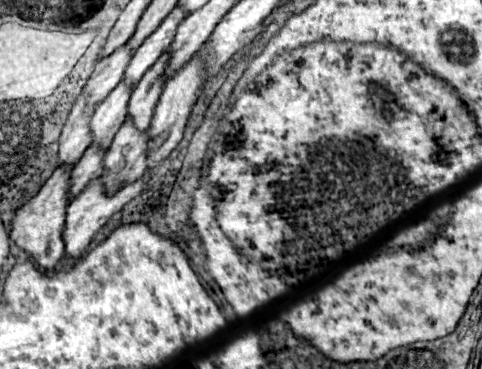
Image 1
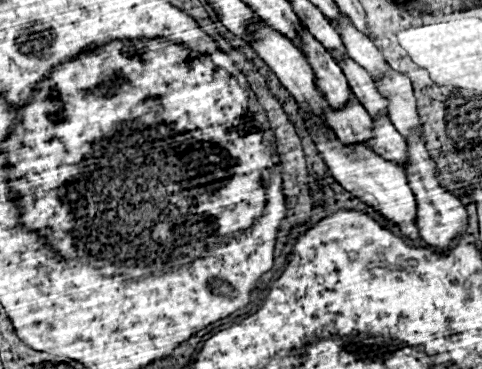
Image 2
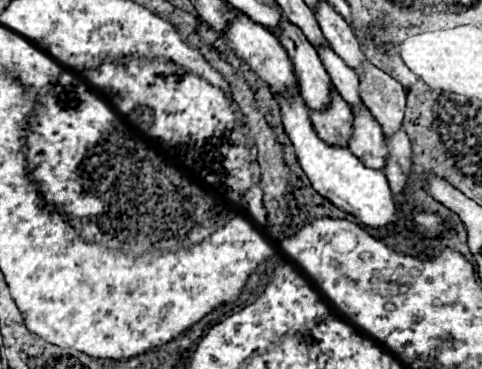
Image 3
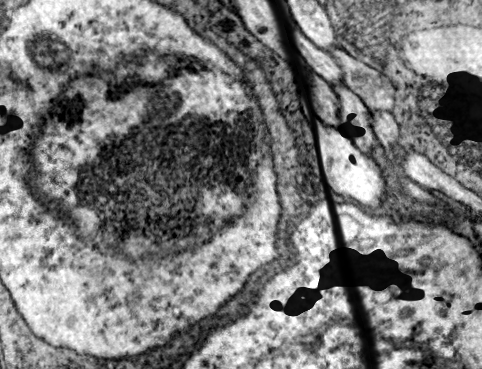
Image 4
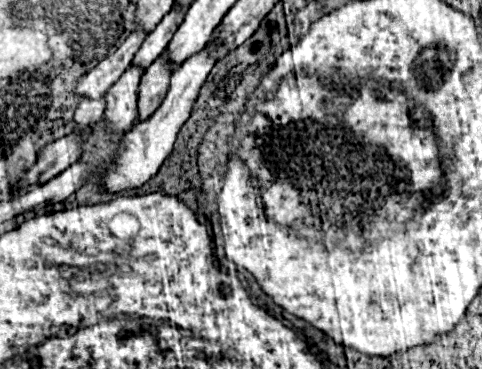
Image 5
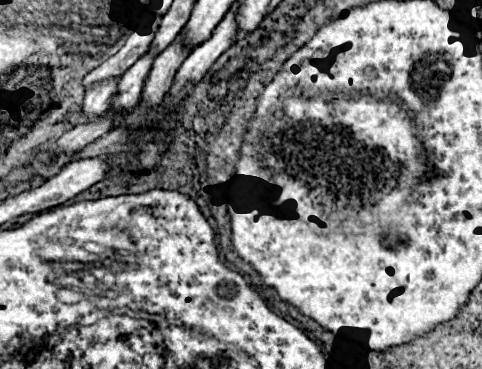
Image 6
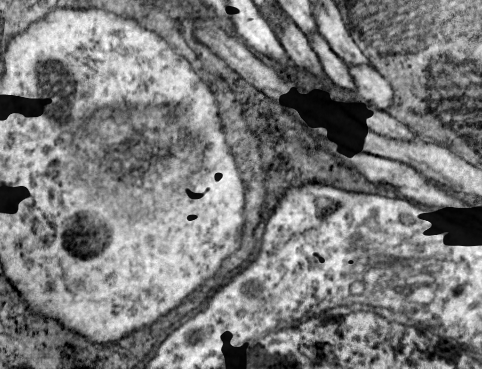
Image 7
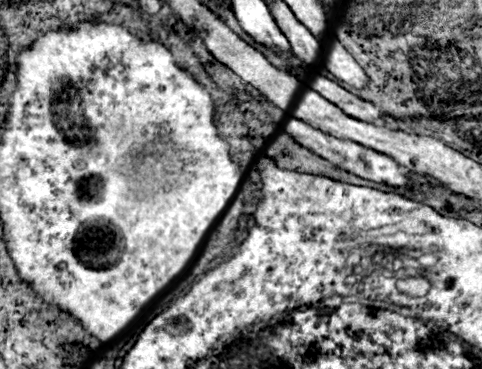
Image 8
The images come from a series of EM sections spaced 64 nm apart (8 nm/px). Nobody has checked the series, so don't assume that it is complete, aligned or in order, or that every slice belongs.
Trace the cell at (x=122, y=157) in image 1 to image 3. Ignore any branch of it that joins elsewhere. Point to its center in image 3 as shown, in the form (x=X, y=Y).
(x=334, y=123)

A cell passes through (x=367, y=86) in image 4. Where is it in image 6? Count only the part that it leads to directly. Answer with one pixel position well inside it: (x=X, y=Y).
(x=137, y=45)

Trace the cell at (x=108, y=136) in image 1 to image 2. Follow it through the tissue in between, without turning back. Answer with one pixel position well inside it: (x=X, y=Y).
(x=362, y=85)

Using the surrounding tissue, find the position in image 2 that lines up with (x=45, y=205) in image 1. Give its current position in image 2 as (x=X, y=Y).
(x=442, y=195)

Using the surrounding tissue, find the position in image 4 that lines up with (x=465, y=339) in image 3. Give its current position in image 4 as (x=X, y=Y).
(x=459, y=334)

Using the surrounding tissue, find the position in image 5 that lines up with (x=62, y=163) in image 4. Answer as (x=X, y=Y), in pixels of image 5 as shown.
(x=428, y=165)

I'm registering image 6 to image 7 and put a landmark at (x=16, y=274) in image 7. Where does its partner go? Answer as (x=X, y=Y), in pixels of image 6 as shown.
(x=465, y=274)

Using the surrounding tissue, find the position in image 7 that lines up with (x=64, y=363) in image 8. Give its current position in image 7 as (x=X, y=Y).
(x=51, y=354)

